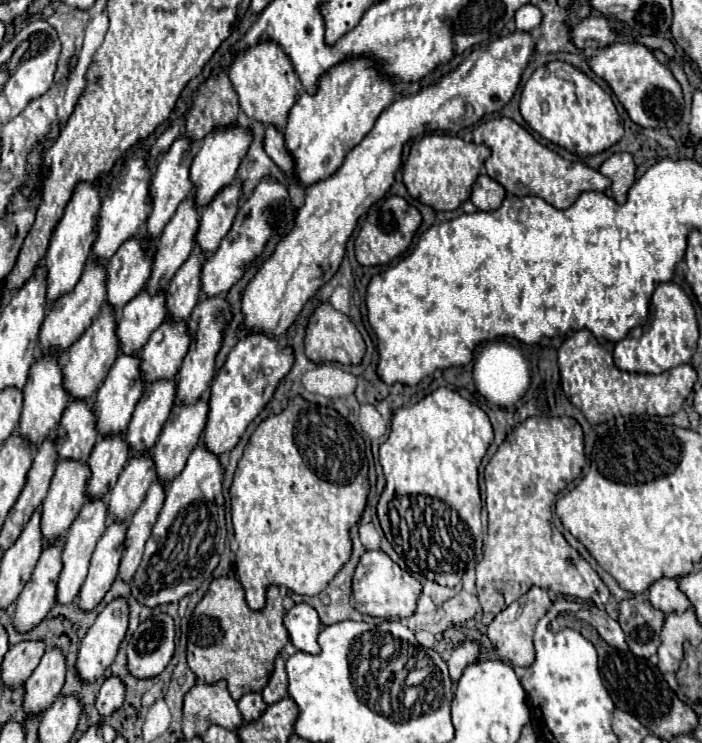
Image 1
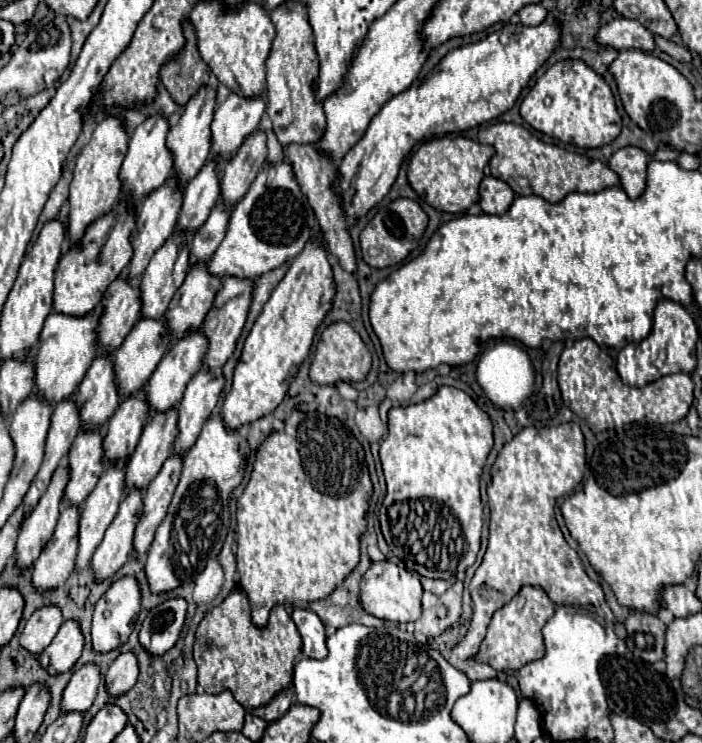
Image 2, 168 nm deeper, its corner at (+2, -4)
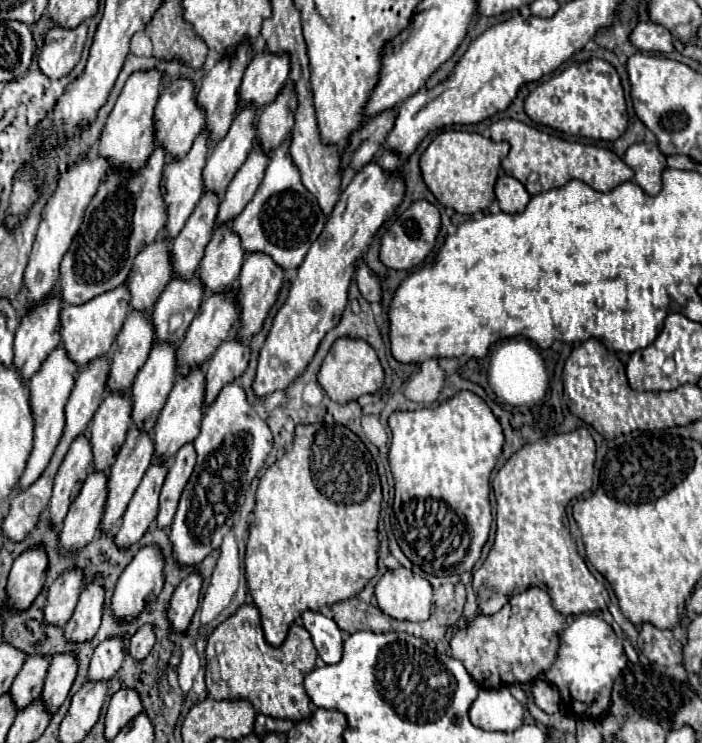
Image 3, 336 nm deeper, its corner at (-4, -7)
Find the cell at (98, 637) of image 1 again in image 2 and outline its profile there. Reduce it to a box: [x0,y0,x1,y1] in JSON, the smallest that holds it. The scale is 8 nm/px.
[92,576,142,652]

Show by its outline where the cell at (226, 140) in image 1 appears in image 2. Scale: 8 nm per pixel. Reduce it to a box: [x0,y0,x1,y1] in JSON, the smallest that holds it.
[212,92,266,160]

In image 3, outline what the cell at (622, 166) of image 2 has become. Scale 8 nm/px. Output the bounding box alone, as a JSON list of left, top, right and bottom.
[624,143,666,195]

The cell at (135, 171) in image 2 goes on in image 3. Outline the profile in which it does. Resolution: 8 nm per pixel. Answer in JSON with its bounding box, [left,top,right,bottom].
[154,79,204,159]

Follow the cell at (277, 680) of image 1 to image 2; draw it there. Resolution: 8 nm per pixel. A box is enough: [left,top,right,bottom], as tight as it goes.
[254,690,292,722]

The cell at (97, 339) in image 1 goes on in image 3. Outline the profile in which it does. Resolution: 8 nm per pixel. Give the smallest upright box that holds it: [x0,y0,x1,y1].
[126,239,172,311]

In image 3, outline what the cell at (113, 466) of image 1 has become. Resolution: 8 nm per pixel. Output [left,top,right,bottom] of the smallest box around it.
[132,343,176,433]

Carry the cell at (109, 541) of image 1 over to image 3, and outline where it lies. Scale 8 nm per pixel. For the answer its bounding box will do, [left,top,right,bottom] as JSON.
[114,461,166,549]

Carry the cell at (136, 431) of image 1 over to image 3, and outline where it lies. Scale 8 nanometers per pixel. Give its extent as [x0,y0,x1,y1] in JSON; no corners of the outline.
[176,293,238,377]

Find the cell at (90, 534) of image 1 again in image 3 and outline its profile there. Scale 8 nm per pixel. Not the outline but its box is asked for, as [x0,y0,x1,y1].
[100,427,154,535]

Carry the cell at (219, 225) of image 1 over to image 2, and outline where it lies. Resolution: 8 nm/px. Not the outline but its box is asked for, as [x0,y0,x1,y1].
[222,130,266,206]

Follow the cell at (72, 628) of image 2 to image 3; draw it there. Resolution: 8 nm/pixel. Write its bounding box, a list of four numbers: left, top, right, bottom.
[64,581,104,643]

